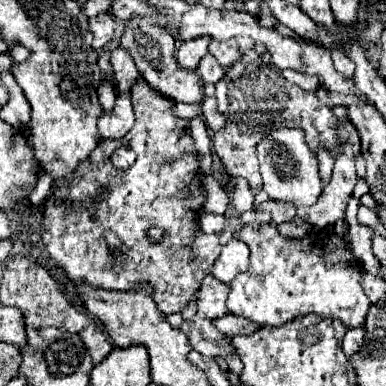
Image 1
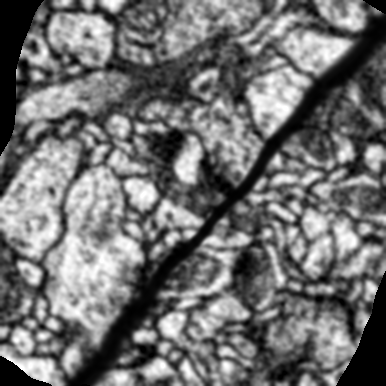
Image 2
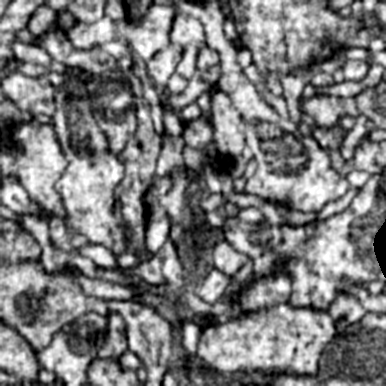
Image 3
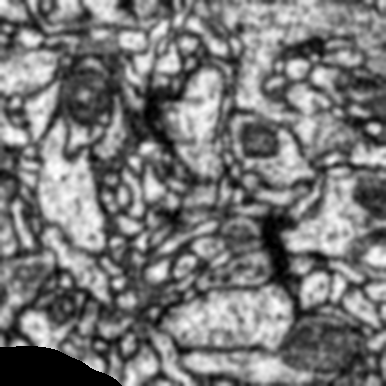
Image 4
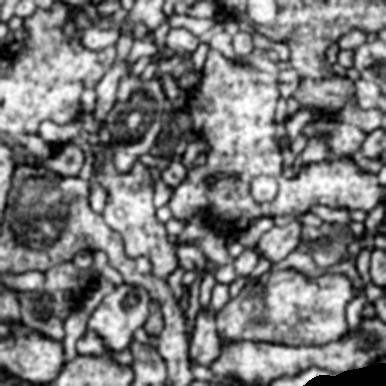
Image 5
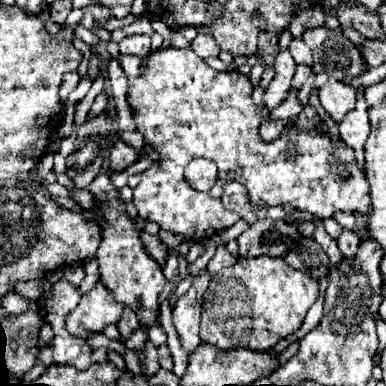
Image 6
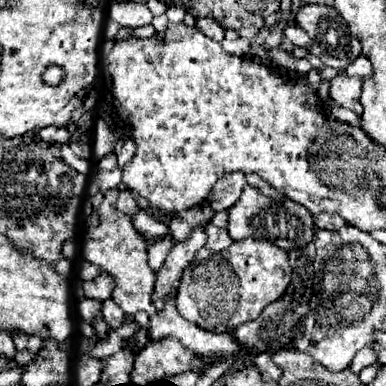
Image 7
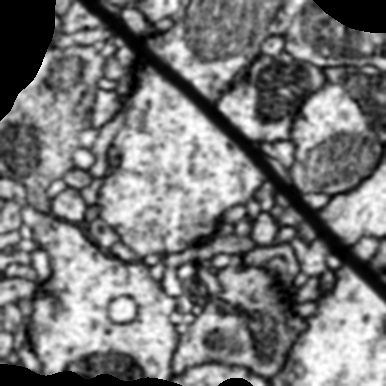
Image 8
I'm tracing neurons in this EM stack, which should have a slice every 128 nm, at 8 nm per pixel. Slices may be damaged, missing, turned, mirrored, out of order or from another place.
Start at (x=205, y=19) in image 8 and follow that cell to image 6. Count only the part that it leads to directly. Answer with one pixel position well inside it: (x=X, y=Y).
(x=186, y=110)

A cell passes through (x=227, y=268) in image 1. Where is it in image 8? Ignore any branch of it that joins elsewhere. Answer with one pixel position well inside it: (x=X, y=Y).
(x=265, y=105)

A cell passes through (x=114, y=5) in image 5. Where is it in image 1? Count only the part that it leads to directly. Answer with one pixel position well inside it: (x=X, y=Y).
(x=103, y=26)

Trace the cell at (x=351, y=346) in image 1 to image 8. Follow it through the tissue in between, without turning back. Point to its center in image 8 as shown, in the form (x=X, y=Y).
(x=274, y=45)

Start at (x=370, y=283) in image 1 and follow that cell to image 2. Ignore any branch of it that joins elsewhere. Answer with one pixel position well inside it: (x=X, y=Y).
(x=40, y=309)

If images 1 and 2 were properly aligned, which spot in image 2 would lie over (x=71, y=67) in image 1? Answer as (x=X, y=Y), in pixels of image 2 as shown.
(x=355, y=121)

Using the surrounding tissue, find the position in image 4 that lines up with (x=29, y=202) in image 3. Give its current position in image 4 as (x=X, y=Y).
(x=2, y=182)

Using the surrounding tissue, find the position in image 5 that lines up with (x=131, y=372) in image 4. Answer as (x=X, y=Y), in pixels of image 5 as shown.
(x=195, y=374)

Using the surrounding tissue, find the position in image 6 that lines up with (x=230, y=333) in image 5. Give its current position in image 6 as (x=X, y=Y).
(x=205, y=336)

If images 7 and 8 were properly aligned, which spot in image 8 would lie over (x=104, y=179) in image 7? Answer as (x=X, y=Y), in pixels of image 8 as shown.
(x=240, y=234)

